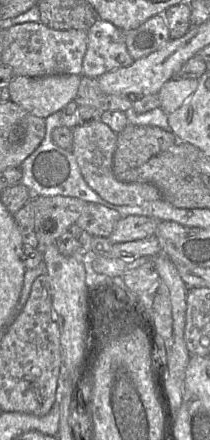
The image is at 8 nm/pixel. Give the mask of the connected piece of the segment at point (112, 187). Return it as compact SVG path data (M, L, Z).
M102 121L78 125L72 129L72 150L86 183L104 200L118 206L138 206L161 198L160 190L150 183L119 181L113 172L113 158L117 147L117 133Z

